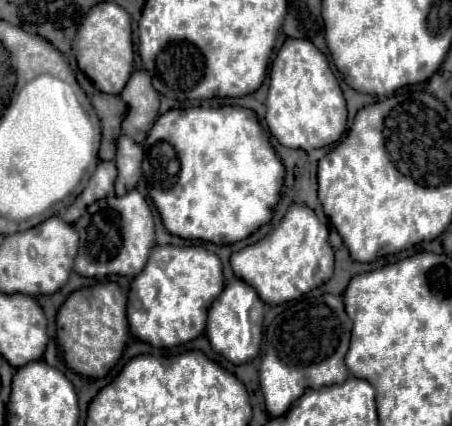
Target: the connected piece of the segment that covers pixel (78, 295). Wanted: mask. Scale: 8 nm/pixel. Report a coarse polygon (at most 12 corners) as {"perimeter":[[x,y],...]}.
{"perimeter":[[116,282],[74,290],[56,316],[66,366],[104,378],[128,340]]}

